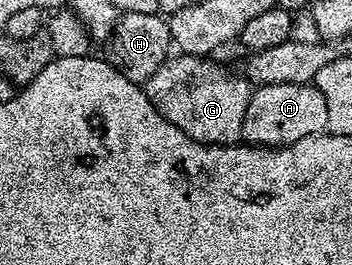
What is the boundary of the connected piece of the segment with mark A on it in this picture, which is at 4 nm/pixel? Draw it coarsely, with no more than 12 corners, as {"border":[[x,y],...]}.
{"border":[[311,83],[252,90],[242,142],[287,147],[324,134],[329,108]]}

